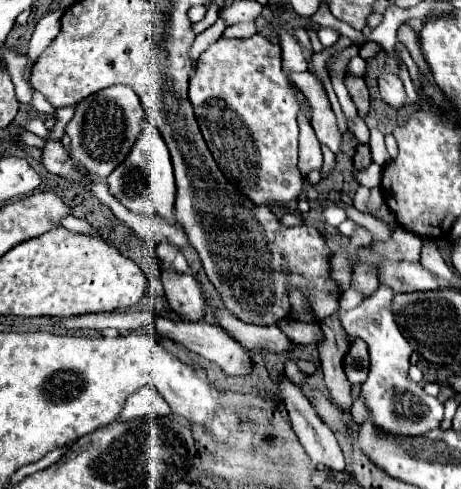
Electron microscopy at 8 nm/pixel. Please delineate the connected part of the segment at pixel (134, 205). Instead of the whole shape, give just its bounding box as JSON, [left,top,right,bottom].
[107,117,175,221]

